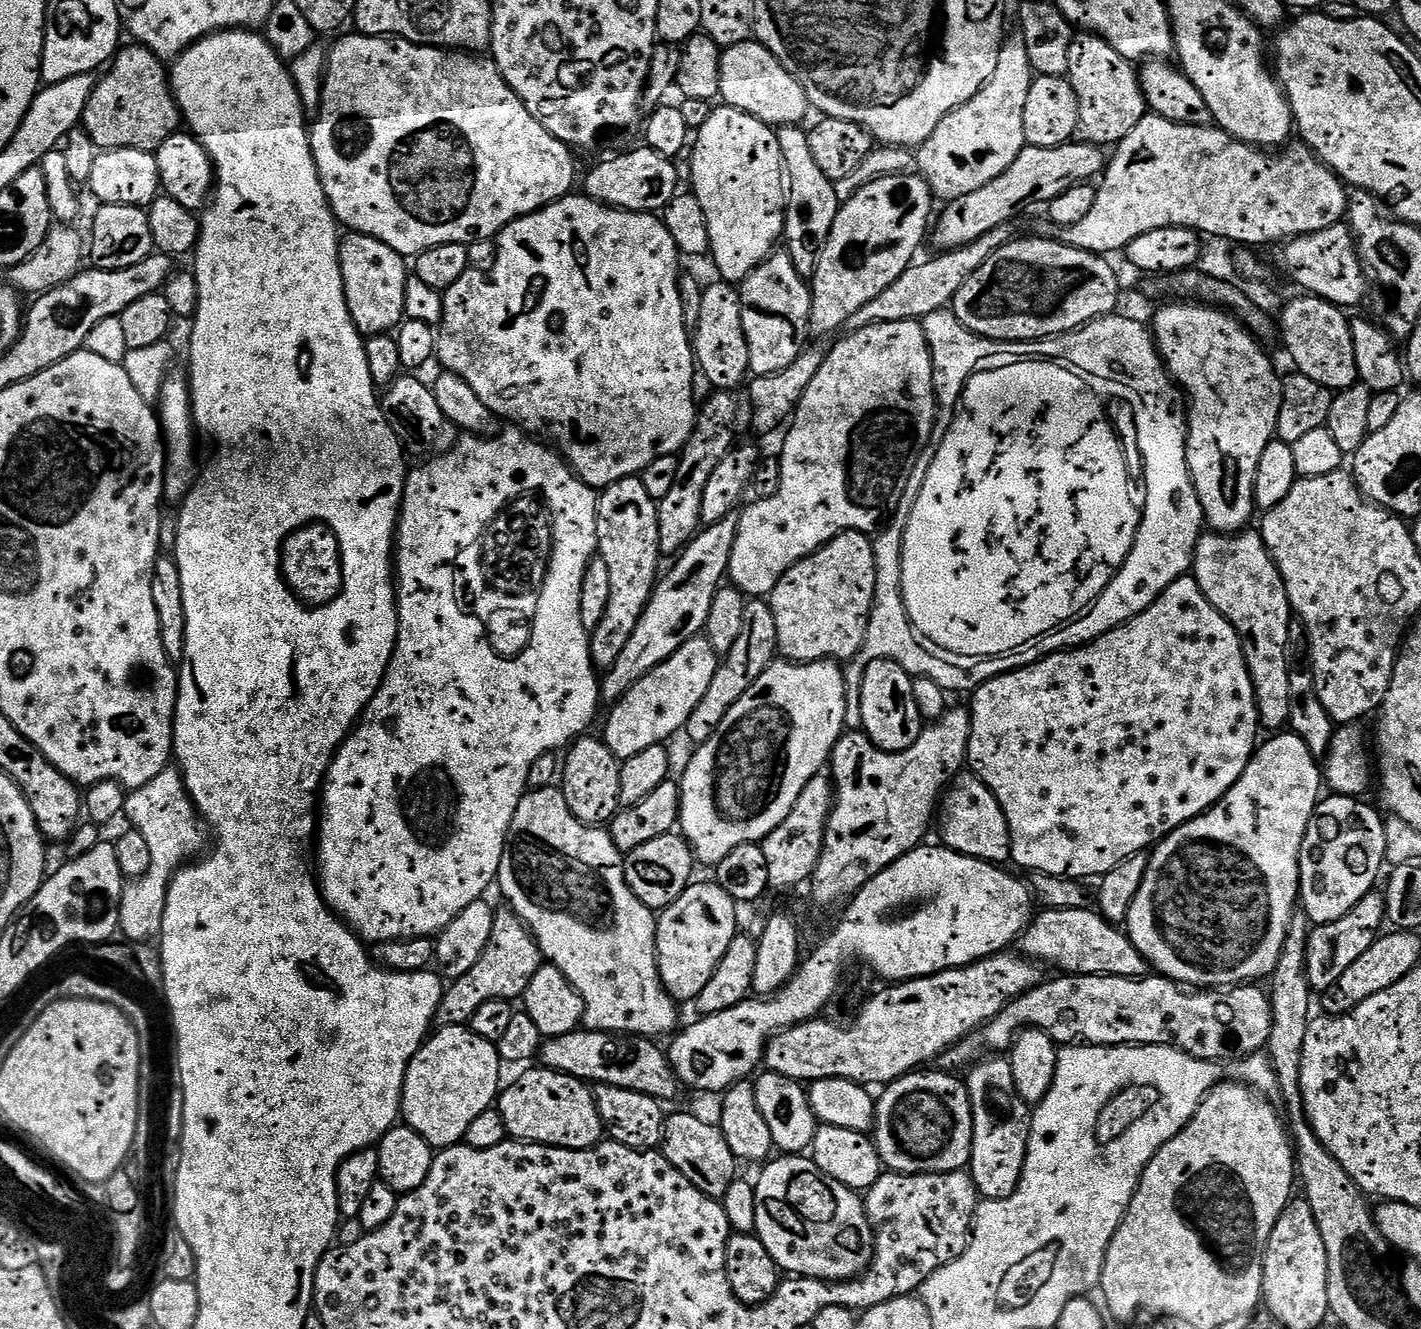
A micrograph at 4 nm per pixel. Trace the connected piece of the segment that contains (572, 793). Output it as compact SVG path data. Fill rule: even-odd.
M581 735L573 739L562 760L562 791L566 806L583 824L607 825L621 811L620 766L621 761L604 744L603 739Z

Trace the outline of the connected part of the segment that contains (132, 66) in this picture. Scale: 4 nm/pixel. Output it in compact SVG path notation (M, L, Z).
M121 47L111 61L110 67L103 73L105 76L101 75L97 79L96 88L90 94L90 102L86 102L82 132L84 128L85 134L97 144L97 149L100 150L133 148L155 153L156 149L162 146L162 142L166 142L166 138L173 136L181 127L180 108L176 105L176 99L172 97L170 76L160 57L155 56L149 48L131 47Z

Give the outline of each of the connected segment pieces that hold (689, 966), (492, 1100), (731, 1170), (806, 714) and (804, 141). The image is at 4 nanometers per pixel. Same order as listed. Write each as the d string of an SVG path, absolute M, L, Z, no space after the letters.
M693 882L669 908L659 913L656 921L656 965L660 971L660 981L673 1000L692 1002L698 994L702 994L702 989L706 982L710 982L718 962L722 962L722 954L726 954L730 942L738 934L736 908L738 909L737 901L733 900L730 894L726 894L726 890L722 890L719 884Z
M450 1026L433 1031L420 1045L406 1070L400 1099L403 1123L414 1129L433 1149L451 1148L453 1144L461 1143L466 1130L470 1130L470 1122L474 1122L478 1114L497 1103L498 1093L502 1088L500 1068L502 1069L502 1061L496 1053L496 1045L486 1038L478 1038L471 1027Z
M676 1112L667 1117L664 1122L664 1138L662 1154L682 1174L682 1178L690 1178L690 1182L702 1194L723 1198L726 1190L738 1179L738 1161L730 1150L726 1138L715 1123L703 1120L692 1112Z
M784 658L777 659L765 670L762 678L758 678L754 682L754 686L750 686L750 690L746 690L746 694L742 694L742 698L738 698L738 702L734 702L734 706L730 706L726 718L722 718L722 726L718 726L718 730L714 730L712 737L695 749L696 753L689 758L688 765L684 768L684 777L679 777L678 780L680 786L680 822L678 828L692 848L693 857L699 863L701 860L708 866L715 866L718 862L722 862L722 858L726 858L726 854L730 854L730 850L738 850L738 846L760 844L775 827L782 826L782 822L790 814L790 810L798 801L798 796L805 789L806 784L825 771L826 765L832 759L832 747L840 741L840 737L846 731L844 725L846 718L845 675L845 669L834 660L815 660L809 664L801 664L789 662Z
M785 124L776 132L776 137L778 146L782 150L786 177L786 207L782 240L798 274L811 278L818 270L822 250L826 250L826 242L830 238L830 230L834 226L834 218L840 209L842 196L836 193L837 185L834 181L826 178L818 162L814 162L808 133L803 127Z

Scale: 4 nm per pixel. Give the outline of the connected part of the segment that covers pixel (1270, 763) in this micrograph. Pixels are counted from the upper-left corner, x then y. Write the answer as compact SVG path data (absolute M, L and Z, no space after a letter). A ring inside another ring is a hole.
M1291 730L1281 731L1273 736L1276 737L1266 741L1265 744L1263 741L1252 753L1252 760L1238 778L1238 782L1234 782L1232 789L1218 803L1213 804L1201 816L1196 816L1190 822L1175 828L1170 835L1164 837L1151 849L1141 888L1134 895L1134 900L1129 906L1126 931L1132 944L1159 975L1181 986L1191 986L1196 990L1223 990L1235 988L1241 984L1260 982L1263 976L1264 979L1271 977L1272 971L1276 969L1278 954L1282 954L1282 942L1286 942L1292 914L1298 908L1302 842L1306 838L1310 818L1322 799L1322 791L1320 792L1322 768L1317 757L1313 756L1312 751L1306 746L1306 742L1302 742L1302 738L1298 738Z

